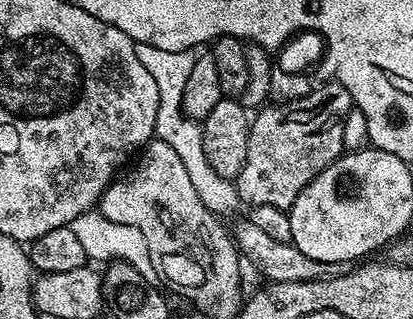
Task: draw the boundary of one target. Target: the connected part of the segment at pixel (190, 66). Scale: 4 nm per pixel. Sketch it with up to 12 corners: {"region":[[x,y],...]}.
{"region":[[136,43],[158,84],[155,137],[170,144],[198,200],[225,216],[242,206],[214,172],[203,125],[184,112],[197,55]]}

